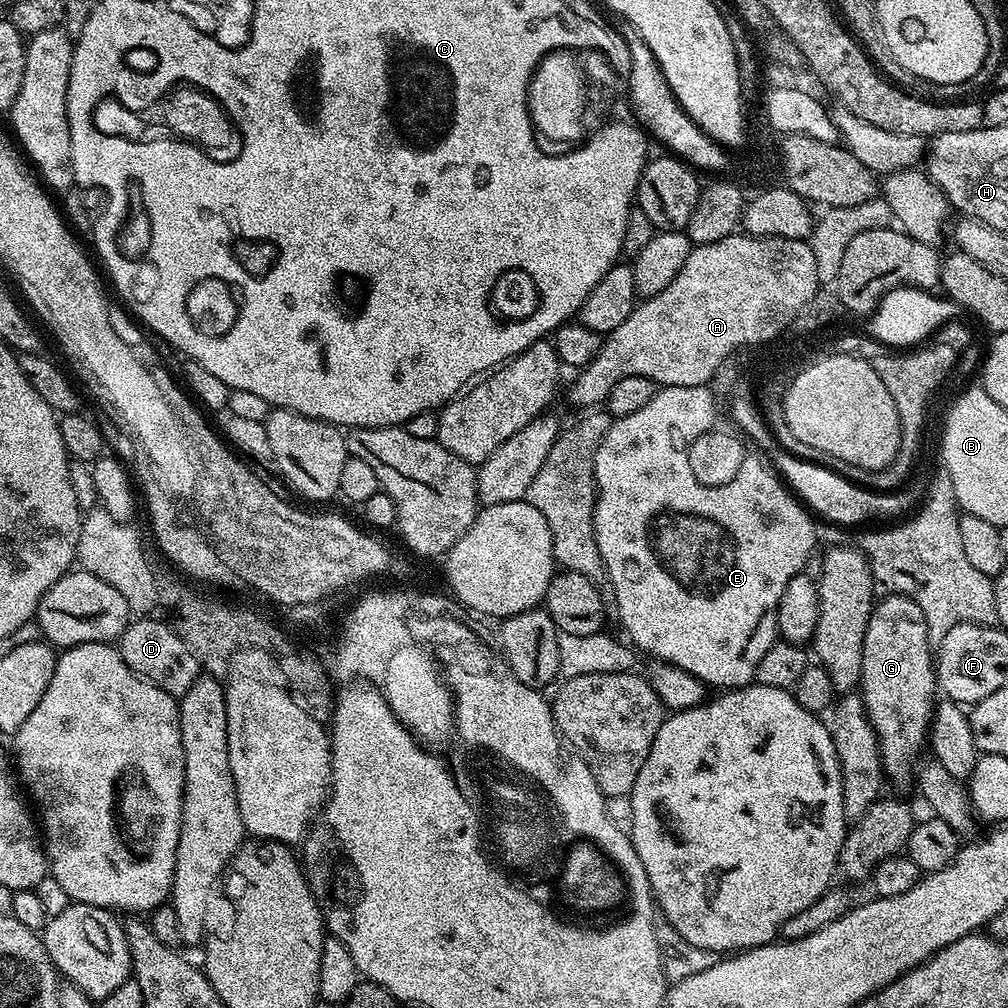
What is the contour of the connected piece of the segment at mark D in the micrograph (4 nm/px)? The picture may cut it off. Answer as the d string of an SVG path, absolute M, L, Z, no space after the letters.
M152 618L133 619L127 630L120 635L118 647L122 658L130 670L166 690L166 694L182 697L202 674L200 659L186 646L186 642L182 642L171 623L163 624L160 620L148 619Z

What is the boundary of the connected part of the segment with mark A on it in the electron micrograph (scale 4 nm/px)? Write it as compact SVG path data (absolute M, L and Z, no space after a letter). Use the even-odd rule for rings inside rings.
M733 234L718 242L697 244L686 258L686 266L678 270L666 290L641 299L630 318L601 339L596 357L575 373L576 381L568 388L568 400L574 407L584 408L580 410L595 409L607 401L610 386L614 386L618 378L630 378L634 374L642 374L642 378L650 378L657 386L666 388L707 385L715 374L716 360L720 360L732 344L772 336L784 320L791 318L792 312L802 310L821 288L811 243L777 236Z

